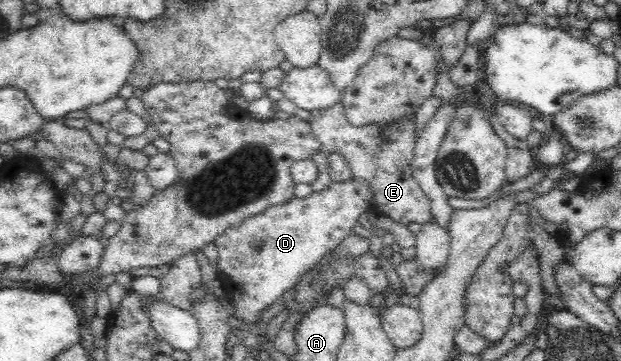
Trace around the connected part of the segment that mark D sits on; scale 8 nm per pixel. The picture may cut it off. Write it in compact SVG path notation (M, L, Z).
M349 179L345 182L332 182L322 191L315 191L307 198L291 197L281 205L268 206L259 214L251 214L233 227L226 229L213 240L216 246L218 272L224 286L225 294L233 307L233 317L241 322L256 324L263 312L273 305L279 296L295 288L300 278L315 268L325 256L353 232L359 215L373 209L371 187L363 181Z

